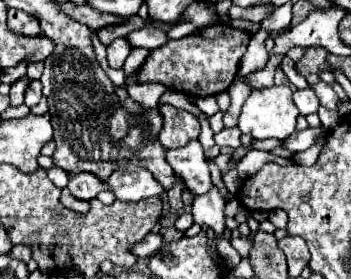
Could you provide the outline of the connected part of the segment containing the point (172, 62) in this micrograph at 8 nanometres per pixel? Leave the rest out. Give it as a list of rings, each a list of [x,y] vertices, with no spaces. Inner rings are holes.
[[[212,25],[198,29],[196,33],[182,37],[182,39],[170,39],[166,45],[154,49],[144,65],[132,75],[136,83],[162,83],[166,89],[180,91],[192,97],[208,97],[226,91],[236,73],[238,63],[248,47],[250,33],[242,29],[234,29],[230,25]]]

